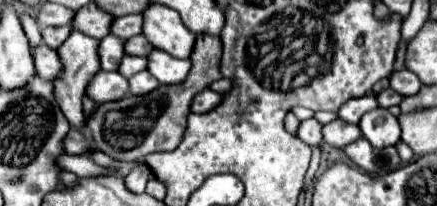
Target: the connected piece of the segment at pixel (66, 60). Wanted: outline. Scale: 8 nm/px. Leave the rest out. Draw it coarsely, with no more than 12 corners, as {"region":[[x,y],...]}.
{"region":[[73,32],[63,46],[55,100],[83,128],[85,86],[99,70],[99,40]]}

